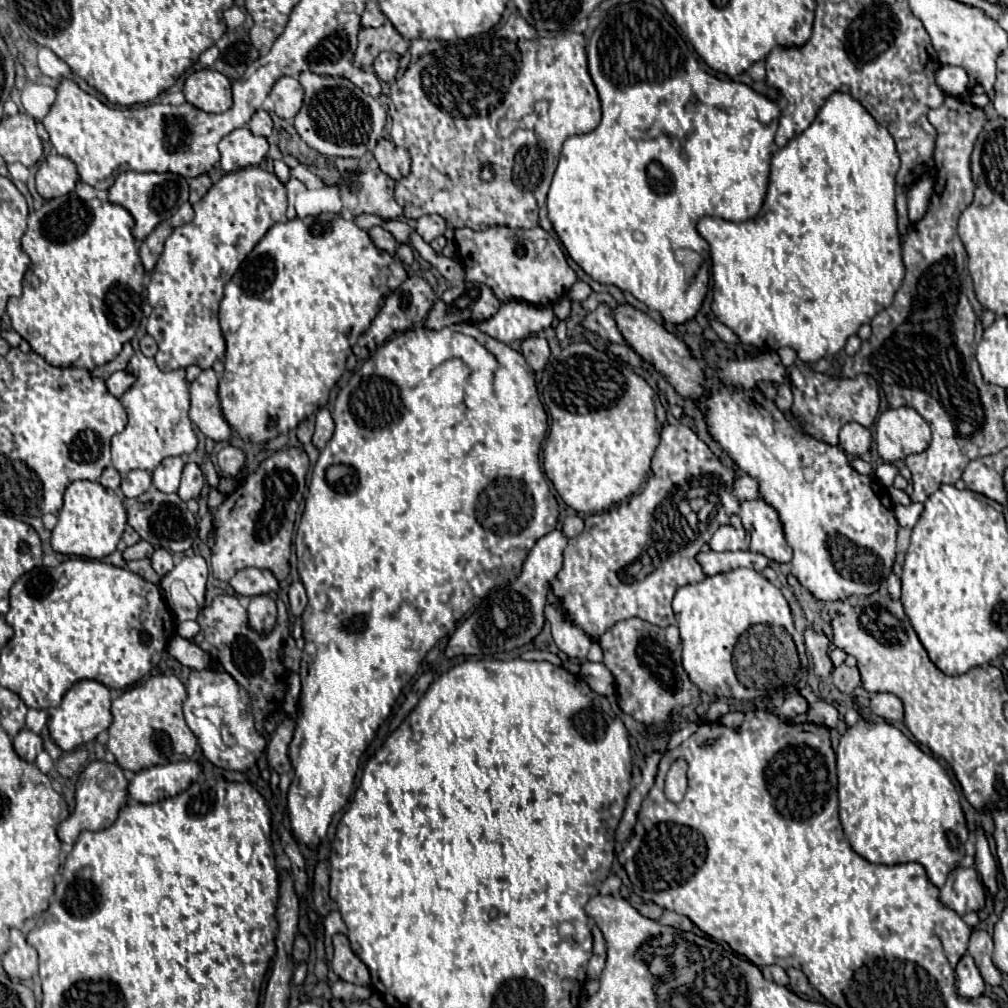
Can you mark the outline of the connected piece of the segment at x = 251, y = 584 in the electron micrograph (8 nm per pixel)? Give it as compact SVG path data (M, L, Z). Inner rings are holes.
M255 567L237 571L229 583L237 595L247 595L247 597L279 589L279 583L269 569L255 569Z

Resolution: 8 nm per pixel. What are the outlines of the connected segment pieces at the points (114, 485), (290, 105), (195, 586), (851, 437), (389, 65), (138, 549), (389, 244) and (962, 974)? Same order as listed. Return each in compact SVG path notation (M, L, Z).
M109 465L109 467L101 473L99 483L101 483L103 487L109 487L109 489L119 489L119 485L121 485L121 477L119 477L117 469L115 469L113 465Z
M279 77L273 85L269 99L273 101L273 111L281 119L293 119L303 105L303 89L295 77Z
M187 555L161 579L161 589L165 599L169 599L169 587L175 579L181 579L197 603L205 603L205 583L207 583L207 563L201 555Z
M847 423L841 427L839 445L849 457L859 457L871 447L871 433L857 423Z
M383 51L383 53L377 55L377 59L375 59L375 73L377 73L377 77L381 81L387 81L387 83L395 81L397 69L399 69L399 61L397 61L397 57L393 53Z
M139 541L131 547L127 547L123 551L123 559L125 561L133 561L133 559L145 559L145 557L151 557L153 555L153 547L147 543L147 541Z
M371 227L367 233L369 233L371 241L375 243L375 247L379 247L379 249L383 249L383 251L389 251L389 253L395 251L397 241L395 241L393 235L391 235L389 231L385 231L383 227Z
M963 955L961 961L955 967L955 973L957 973L959 995L963 995L963 997L979 997L983 993L985 981L983 981L979 969L975 967L973 957Z

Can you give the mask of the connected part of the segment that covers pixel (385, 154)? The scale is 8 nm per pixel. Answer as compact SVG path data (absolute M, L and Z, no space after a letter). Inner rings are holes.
M379 139L379 143L373 149L373 155L381 167L383 173L387 173L393 179L401 179L409 173L411 157L405 149L393 145L389 139Z

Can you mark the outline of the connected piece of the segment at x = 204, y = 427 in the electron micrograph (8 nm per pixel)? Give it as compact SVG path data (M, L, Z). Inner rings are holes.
M203 369L201 375L189 383L191 393L189 419L199 427L199 431L205 437L213 441L227 441L231 429L219 407L217 379L219 377L213 369Z

